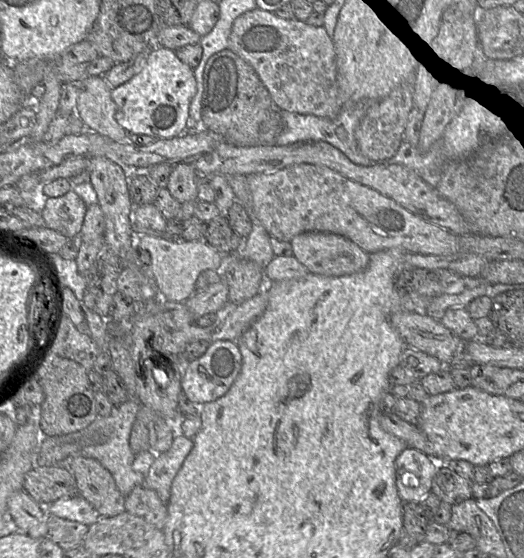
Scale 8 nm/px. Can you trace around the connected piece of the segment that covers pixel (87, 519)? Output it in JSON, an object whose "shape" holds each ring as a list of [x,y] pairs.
{"shape":[[[80,495],[58,499],[46,506],[46,510],[50,515],[86,526],[95,523],[100,516],[93,506]]]}

